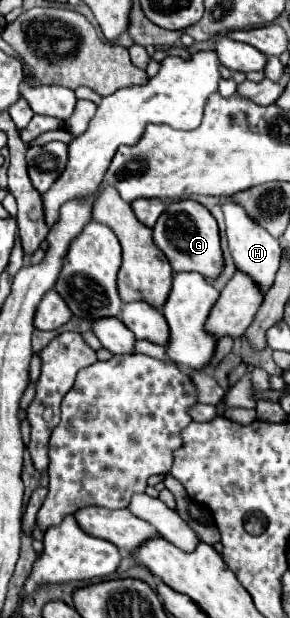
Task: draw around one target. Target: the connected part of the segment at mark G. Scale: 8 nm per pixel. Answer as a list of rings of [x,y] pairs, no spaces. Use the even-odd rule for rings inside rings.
[[[195,200],[171,202],[153,228],[153,242],[167,256],[175,272],[199,272],[207,280],[213,280],[223,270],[217,222],[211,212]]]

